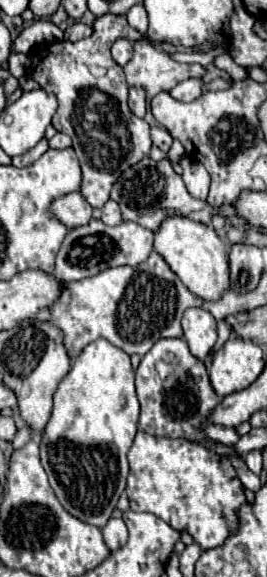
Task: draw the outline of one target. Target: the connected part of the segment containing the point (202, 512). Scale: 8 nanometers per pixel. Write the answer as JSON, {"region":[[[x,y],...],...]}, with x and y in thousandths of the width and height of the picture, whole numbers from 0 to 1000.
{"region":[[[513,747],[506,768],[483,782],[483,827],[476,827],[476,861],[498,886],[551,886],[633,906],[663,920],[700,920],[760,951],[798,951],[843,941],[858,924],[888,920],[888,882],[918,872],[918,858],[903,851],[903,834],[865,806],[865,799],[835,789],[783,782],[775,775],[700,764],[700,761],[633,761],[633,757],[573,757],[543,747]]]}

